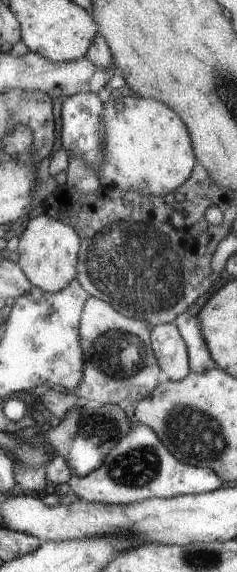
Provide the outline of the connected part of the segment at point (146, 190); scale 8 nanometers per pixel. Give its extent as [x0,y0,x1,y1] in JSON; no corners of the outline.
[97,92,196,196]

